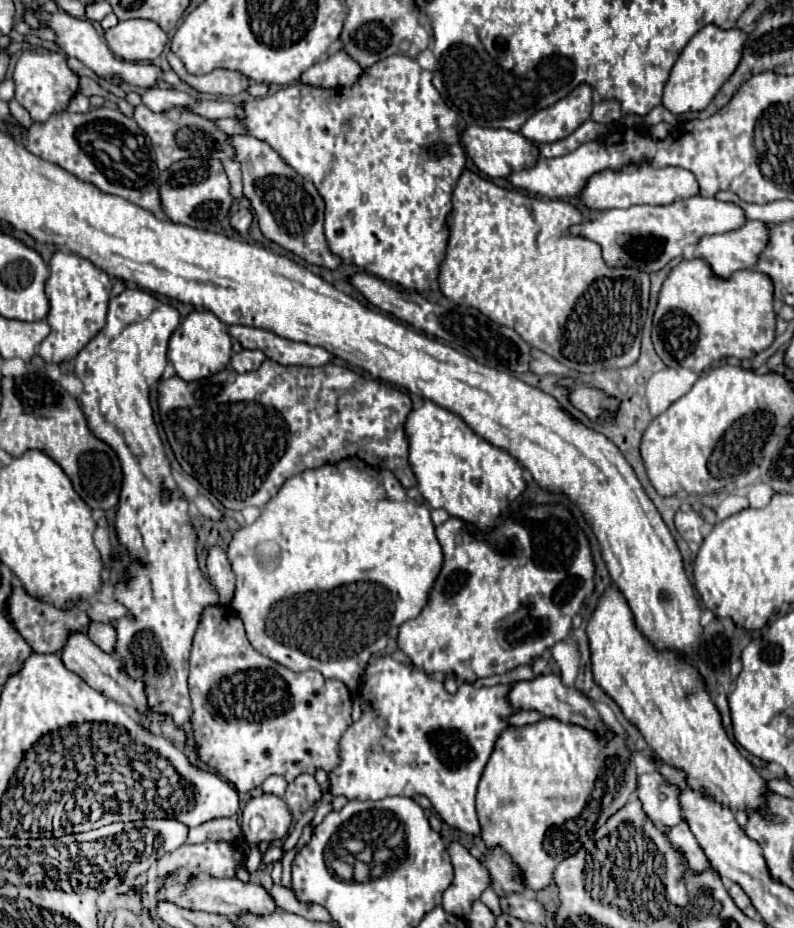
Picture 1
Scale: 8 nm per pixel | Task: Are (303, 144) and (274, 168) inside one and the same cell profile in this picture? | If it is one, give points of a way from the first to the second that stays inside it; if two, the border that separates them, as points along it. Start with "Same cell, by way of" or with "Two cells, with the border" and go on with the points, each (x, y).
Two cells, with the border (263, 142), (270, 145), (271, 149), (276, 150), (279, 157), (282, 157), (283, 161), (291, 166), (291, 169), (296, 170), (302, 178), (306, 178)

